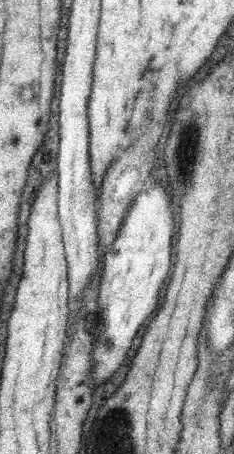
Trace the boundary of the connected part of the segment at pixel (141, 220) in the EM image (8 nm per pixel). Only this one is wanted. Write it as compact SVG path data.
M155 182L145 194L138 194L127 212L120 232L110 251L104 254L104 272L100 278L98 307L104 326L96 336L92 348L92 379L96 387L113 376L124 364L134 337L156 308L160 288L172 268L172 240L174 240L174 204L172 196L160 182Z

